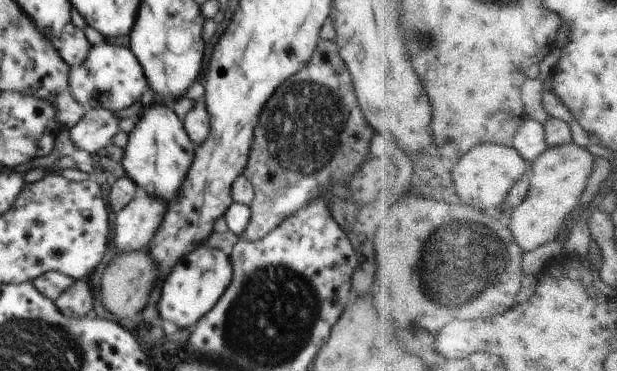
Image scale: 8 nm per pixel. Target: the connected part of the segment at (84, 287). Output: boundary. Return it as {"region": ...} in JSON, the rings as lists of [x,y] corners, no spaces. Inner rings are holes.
{"region":[[[89,278],[79,279],[55,300],[57,310],[69,318],[83,318],[93,308],[93,294]]]}

